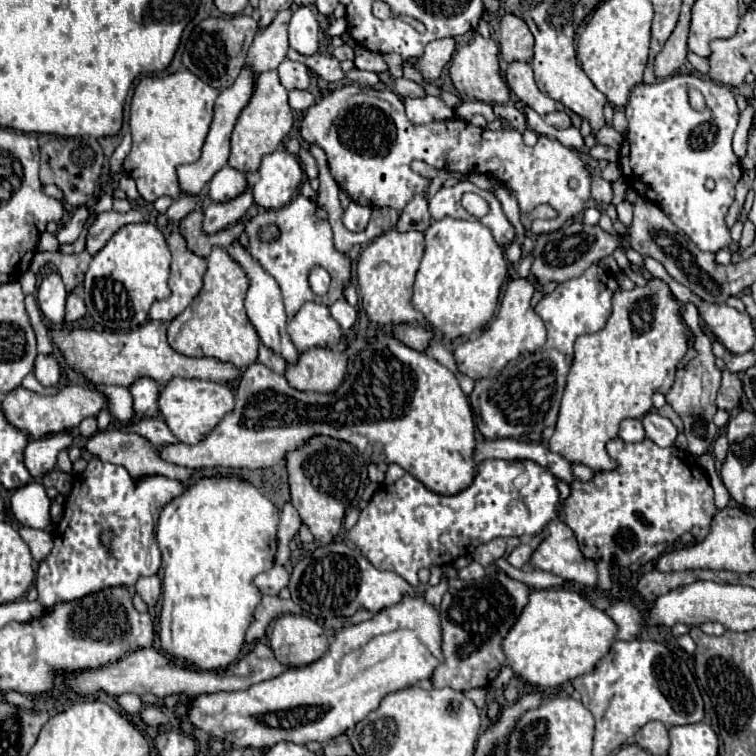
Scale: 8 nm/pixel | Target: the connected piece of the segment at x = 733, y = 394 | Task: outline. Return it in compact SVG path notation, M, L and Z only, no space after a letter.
M722 371L722 385L716 395L716 407L724 411L732 411L740 403L740 397L742 397L740 377L730 371Z

